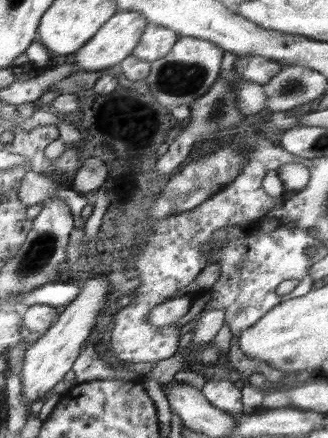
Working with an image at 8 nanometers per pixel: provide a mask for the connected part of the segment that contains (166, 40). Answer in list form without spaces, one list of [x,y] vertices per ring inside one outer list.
[[[149,23],[132,55],[147,62],[159,60],[173,48],[178,37],[178,32],[171,28]]]

